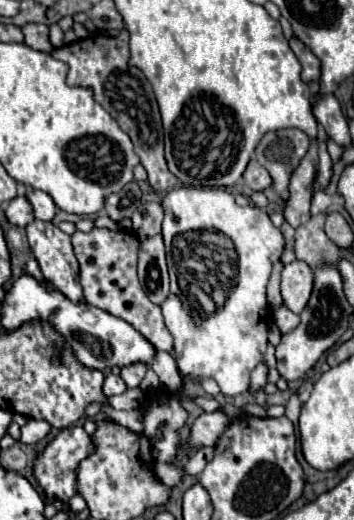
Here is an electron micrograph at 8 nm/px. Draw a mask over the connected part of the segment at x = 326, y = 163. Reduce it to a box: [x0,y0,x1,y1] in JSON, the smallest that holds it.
[316,125,332,189]

